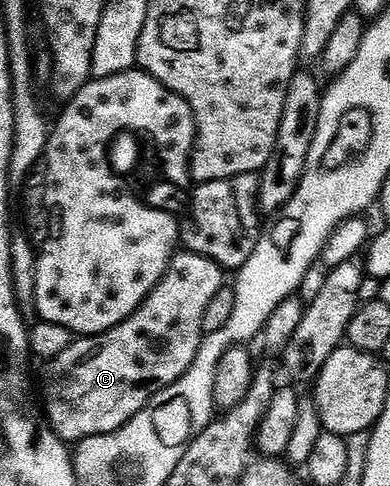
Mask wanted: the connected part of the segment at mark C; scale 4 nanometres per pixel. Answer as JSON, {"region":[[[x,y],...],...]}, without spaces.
{"region":[[[189,250],[176,254],[167,273],[147,295],[147,300],[121,325],[103,335],[79,337],[56,359],[46,364],[47,380],[43,383],[43,399],[47,402],[47,422],[68,445],[94,435],[111,434],[122,429],[130,419],[150,404],[158,391],[175,383],[193,365],[205,334],[205,309],[225,286],[225,272],[211,259],[194,255]]]}

